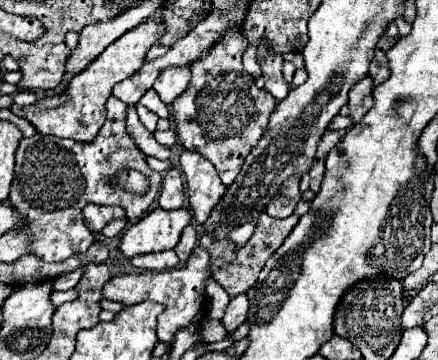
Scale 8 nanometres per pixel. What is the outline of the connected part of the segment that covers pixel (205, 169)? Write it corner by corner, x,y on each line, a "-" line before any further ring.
185,149
181,153
181,167
187,179
193,217
199,225
203,225
227,189
221,183
213,163
207,161
203,155
199,155
197,151

